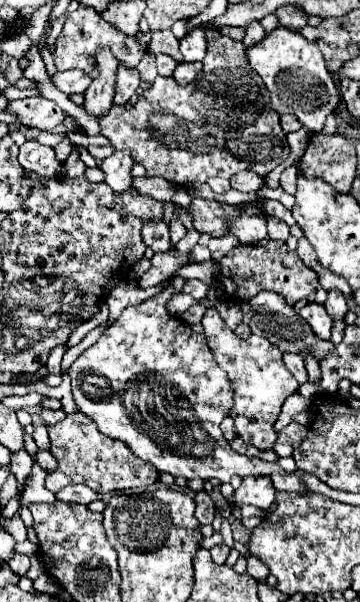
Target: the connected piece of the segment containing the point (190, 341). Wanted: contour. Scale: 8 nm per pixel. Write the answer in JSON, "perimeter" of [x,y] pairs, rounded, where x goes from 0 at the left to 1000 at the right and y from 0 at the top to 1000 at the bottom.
{"perimeter":[[[467,473],[439,490],[383,507],[350,510],[333,530],[317,533],[278,556],[278,563],[200,603],[189,623],[200,630],[200,656],[217,679],[250,696],[261,696],[261,703],[289,723],[344,733],[378,759],[422,769],[439,782],[472,786],[478,792],[600,792],[617,802],[639,802],[650,789],[744,789],[772,816],[844,819],[850,809],[833,802],[822,786],[800,786],[778,779],[767,769],[689,762],[656,752],[622,729],[611,703],[644,676],[644,643],[611,606],[594,600],[589,583],[572,570],[572,556],[533,550],[522,537],[467,520],[467,500],[489,487],[500,483]]]}

